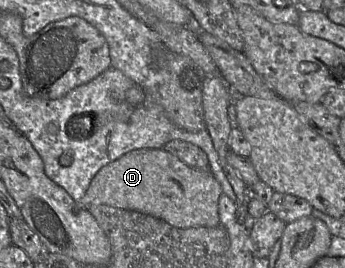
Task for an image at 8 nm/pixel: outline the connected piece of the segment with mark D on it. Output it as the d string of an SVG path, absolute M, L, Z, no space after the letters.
M137 149L102 167L91 180L80 206L88 210L90 205L105 204L132 210L176 228L217 227L222 193L210 170L190 167L164 149Z

